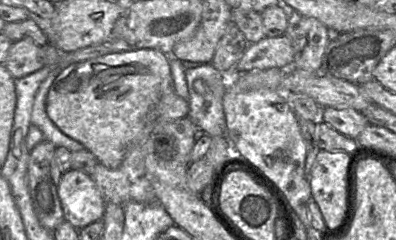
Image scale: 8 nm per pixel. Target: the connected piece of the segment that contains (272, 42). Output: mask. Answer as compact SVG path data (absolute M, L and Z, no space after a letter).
M265 37L257 43L248 44L234 71L288 69L293 67L294 59L294 49L288 37Z

